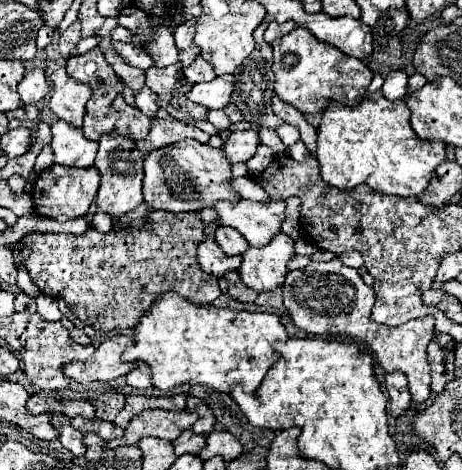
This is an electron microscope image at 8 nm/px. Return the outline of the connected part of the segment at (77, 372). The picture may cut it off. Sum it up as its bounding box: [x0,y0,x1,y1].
[64,335,136,383]

